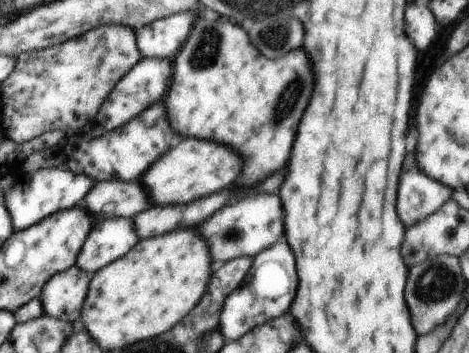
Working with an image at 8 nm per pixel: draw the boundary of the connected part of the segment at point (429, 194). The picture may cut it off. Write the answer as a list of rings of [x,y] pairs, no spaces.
[[[410,169],[400,175],[400,193],[396,211],[406,227],[436,213],[444,203],[452,199],[452,190],[439,181],[430,179],[418,169]]]

